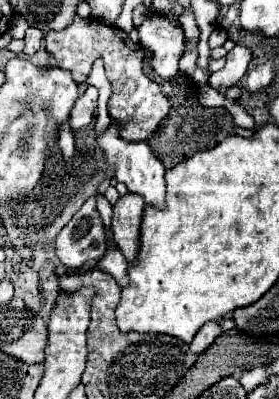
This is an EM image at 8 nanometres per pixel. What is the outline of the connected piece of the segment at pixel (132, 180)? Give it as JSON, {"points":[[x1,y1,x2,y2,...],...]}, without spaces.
{"points":[[109,124,109,128,101,136,97,136,97,142,105,150,107,162,113,162,117,166,115,178,119,182,123,182,131,194,143,196,145,204,149,204,153,208,163,208,163,204,165,204,165,182,163,182,165,166,155,158,149,144,147,142,125,142,119,136,119,124]]}

